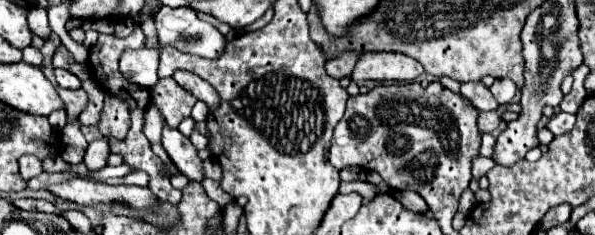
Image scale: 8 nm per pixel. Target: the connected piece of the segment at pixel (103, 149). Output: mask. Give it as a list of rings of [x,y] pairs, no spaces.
[[[105,137],[93,141],[89,147],[87,147],[87,169],[89,171],[97,171],[97,169],[103,169],[107,167],[107,159],[111,155],[111,149],[109,149],[109,141]]]

